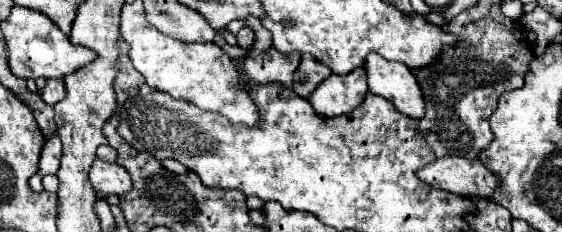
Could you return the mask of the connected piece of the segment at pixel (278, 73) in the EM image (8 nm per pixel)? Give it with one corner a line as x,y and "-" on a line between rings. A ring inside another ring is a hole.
274,47
264,53
250,53
244,62
243,72
252,83
278,83
290,87
292,75
300,63
300,55
282,55

